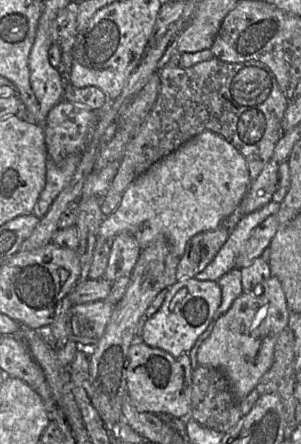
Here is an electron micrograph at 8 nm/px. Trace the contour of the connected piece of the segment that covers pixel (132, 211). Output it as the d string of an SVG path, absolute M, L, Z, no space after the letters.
M205 130L153 163L133 180L125 190L117 209L103 218L97 237L112 240L119 234L129 234L136 239L141 249L146 248L155 239L165 239L172 254L180 258L187 242L193 236L215 230L222 225L238 207L251 183L243 155L219 134Z

